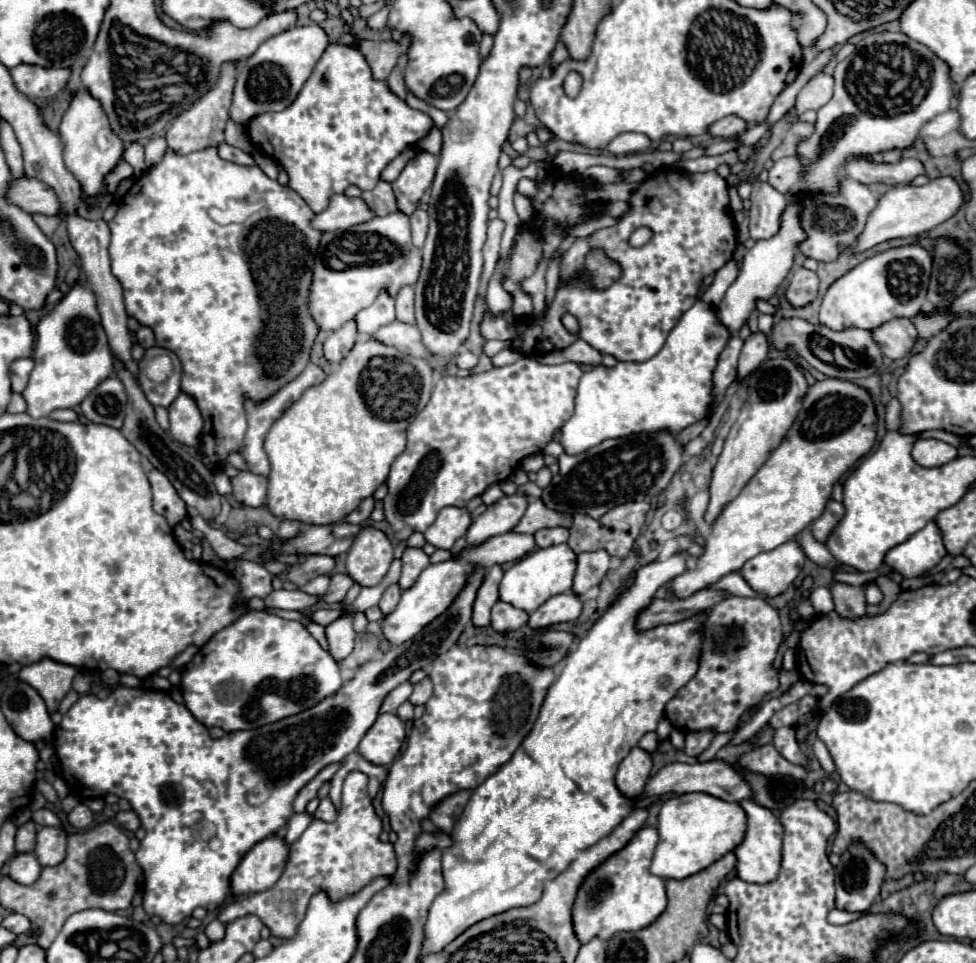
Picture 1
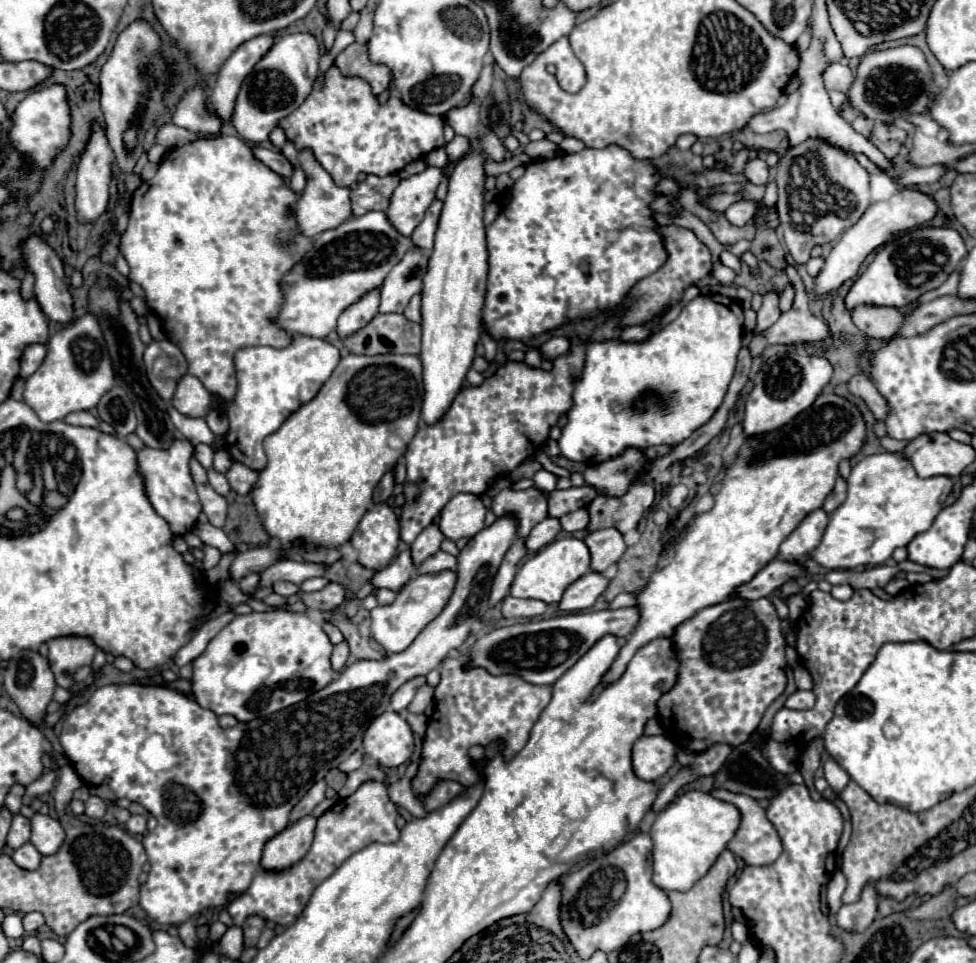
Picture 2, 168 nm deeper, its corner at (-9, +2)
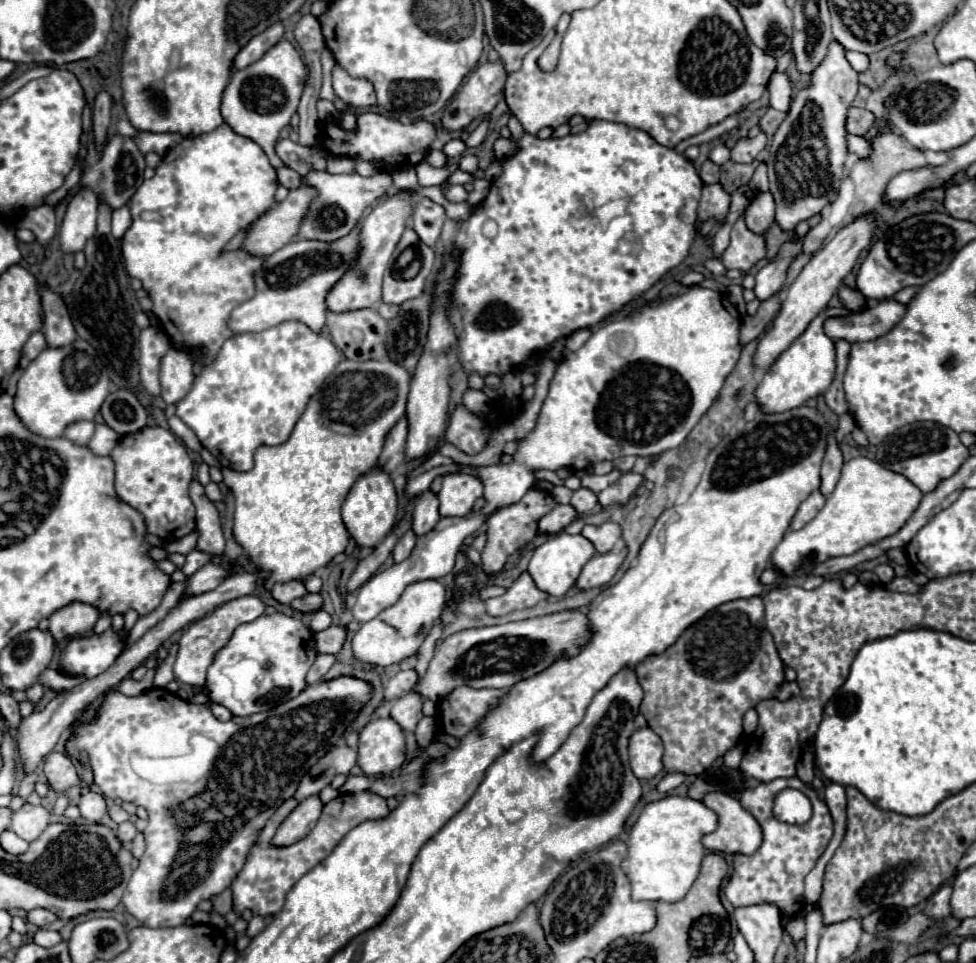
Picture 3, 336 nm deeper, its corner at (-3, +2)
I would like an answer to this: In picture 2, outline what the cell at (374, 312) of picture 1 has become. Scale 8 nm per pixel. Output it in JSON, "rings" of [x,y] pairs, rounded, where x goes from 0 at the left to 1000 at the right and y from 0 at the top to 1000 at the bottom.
{"rings":[[[423,256],[413,265],[413,269],[399,281],[390,296],[388,325],[411,325],[419,310],[425,304],[431,304],[438,273],[440,267],[429,256]]]}

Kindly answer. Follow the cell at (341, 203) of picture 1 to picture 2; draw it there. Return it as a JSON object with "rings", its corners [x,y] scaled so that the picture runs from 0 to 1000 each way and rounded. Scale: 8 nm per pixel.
{"rings":[[[306,155],[304,165],[306,165],[308,175],[313,178],[315,192],[302,211],[302,229],[304,229],[304,238],[308,244],[323,246],[323,244],[327,244],[339,236],[345,236],[347,232],[351,232],[353,227],[360,225],[358,196],[343,192],[339,182],[327,171],[327,167],[321,163],[321,159],[317,155]]]}

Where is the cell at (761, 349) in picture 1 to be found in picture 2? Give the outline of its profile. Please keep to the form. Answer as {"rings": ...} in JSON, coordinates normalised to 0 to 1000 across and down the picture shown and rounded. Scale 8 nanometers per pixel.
{"rings":[[[786,302],[782,306],[782,317],[776,323],[776,344],[782,344],[786,340],[790,340],[790,335],[794,335],[798,331],[800,323],[798,323],[798,306],[794,302]]]}

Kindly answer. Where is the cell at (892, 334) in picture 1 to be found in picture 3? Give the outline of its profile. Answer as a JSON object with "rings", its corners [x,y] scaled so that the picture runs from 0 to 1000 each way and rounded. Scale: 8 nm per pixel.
{"rings":[[[862,298],[862,300],[860,300],[860,310],[862,310],[862,315],[866,317],[866,321],[872,323],[872,325],[882,325],[882,323],[886,323],[886,319],[888,319],[886,308],[884,308],[880,302],[876,302],[876,300]]]}

